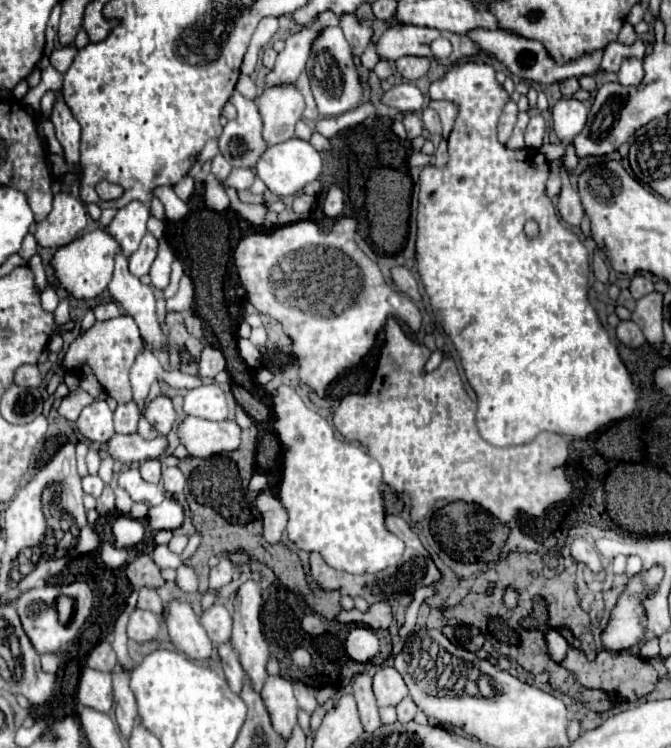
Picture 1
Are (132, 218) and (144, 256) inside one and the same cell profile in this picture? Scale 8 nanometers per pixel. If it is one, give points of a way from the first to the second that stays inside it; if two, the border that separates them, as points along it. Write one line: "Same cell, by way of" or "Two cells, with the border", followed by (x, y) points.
Two cells, with the border (127, 257), (130, 257), (137, 250), (137, 247), (139, 247), (142, 238), (144, 238), (147, 232)

